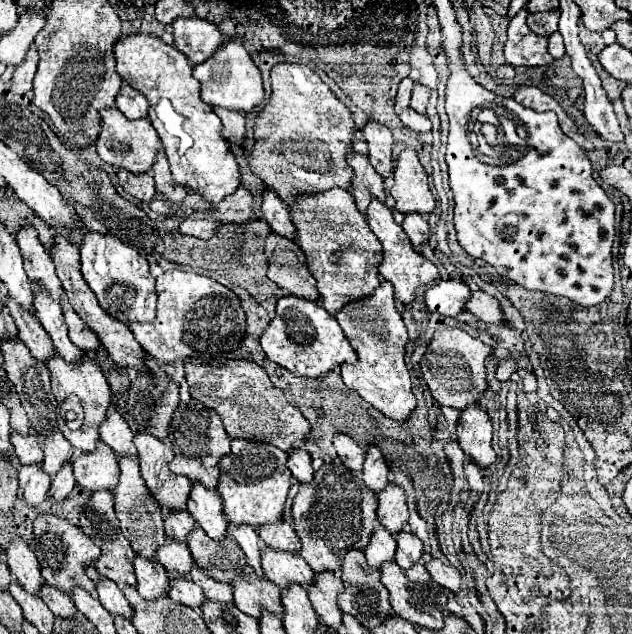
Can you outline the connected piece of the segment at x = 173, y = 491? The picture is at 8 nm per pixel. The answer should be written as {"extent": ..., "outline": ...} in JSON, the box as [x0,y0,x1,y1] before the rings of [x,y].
{"extent":[134,434,190,510],"outline":[[[136,434],[134,446],[140,458],[140,470],[146,486],[152,490],[152,496],[166,510],[184,510],[190,492],[190,480],[172,474],[168,462],[172,460],[172,450],[152,438],[152,434]]]}

